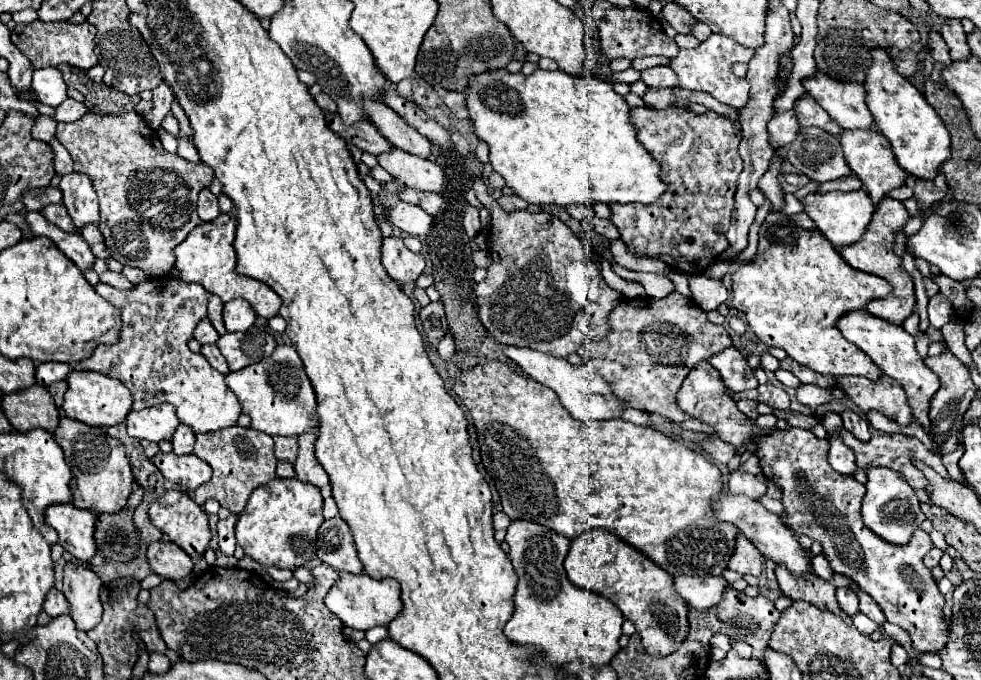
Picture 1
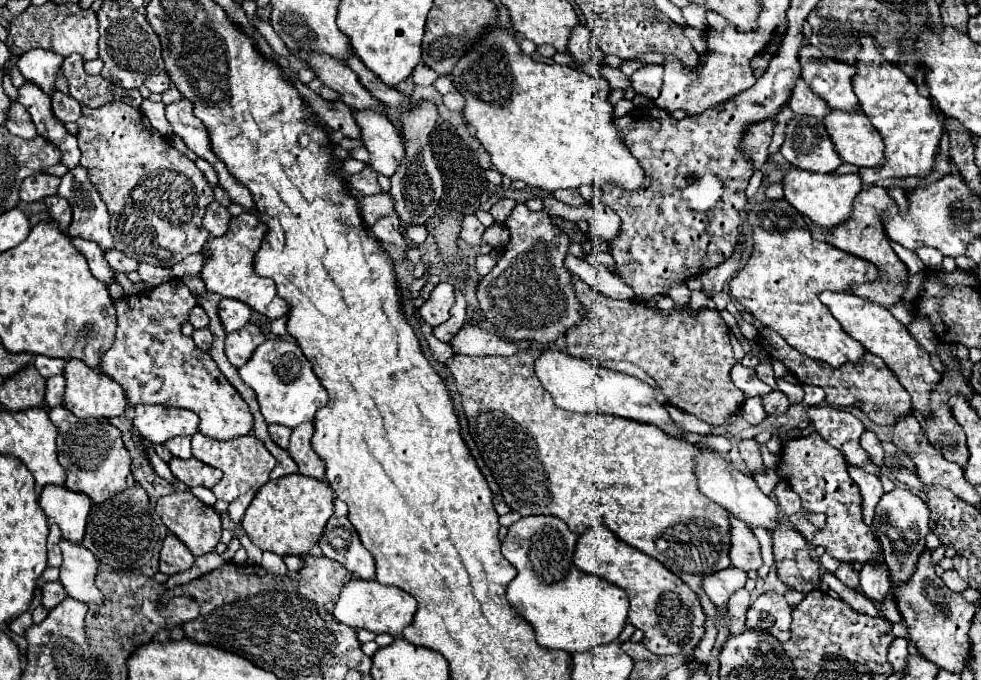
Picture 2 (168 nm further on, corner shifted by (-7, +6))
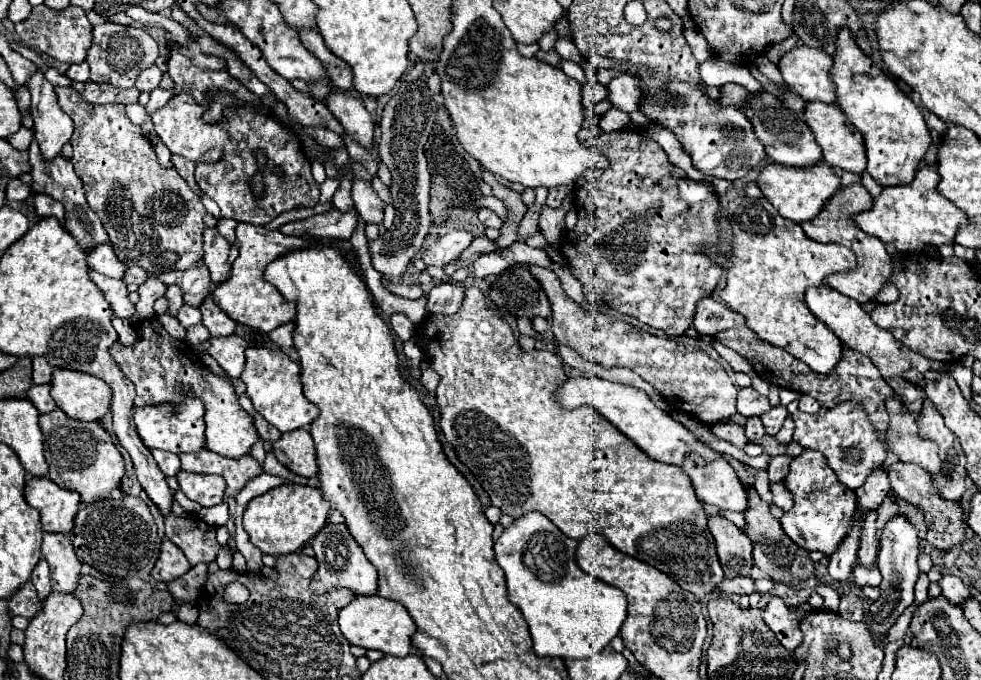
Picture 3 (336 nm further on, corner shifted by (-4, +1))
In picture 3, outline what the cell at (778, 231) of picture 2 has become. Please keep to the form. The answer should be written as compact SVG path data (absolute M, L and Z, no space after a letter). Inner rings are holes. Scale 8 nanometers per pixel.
M739 181L733 199L729 197L723 205L723 215L729 215L735 241L727 287L721 291L721 299L741 313L747 319L747 327L761 339L785 349L813 371L829 373L837 367L843 345L823 321L813 317L805 305L805 289L825 285L829 275L851 271L857 265L855 253L843 245L823 245L809 239L797 223L777 215L777 209L767 199L749 199Z

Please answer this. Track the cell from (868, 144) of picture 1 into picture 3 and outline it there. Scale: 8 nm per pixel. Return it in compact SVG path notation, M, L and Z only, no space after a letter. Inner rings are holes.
M807 103L805 107L805 123L811 127L819 147L823 149L823 159L827 165L851 173L863 173L867 167L867 153L865 153L865 141L861 137L861 131L853 127L853 123L847 121L845 113L839 105L825 105L825 103Z

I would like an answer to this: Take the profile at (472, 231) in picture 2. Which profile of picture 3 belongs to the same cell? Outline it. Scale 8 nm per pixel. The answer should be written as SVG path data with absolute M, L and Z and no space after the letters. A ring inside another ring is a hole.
M453 229L447 235L439 237L431 247L425 249L423 253L423 261L425 265L435 265L435 267L443 267L447 263L451 263L453 259L459 257L459 253L471 245L471 241L475 239L475 235L471 231L465 229Z

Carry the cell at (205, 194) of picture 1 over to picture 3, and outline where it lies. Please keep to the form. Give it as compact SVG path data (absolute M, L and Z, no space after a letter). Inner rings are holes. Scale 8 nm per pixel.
M205 227L203 239L205 239L205 255L203 255L203 261L209 267L209 273L211 273L213 283L219 283L221 279L229 277L227 257L229 257L231 243L215 227Z

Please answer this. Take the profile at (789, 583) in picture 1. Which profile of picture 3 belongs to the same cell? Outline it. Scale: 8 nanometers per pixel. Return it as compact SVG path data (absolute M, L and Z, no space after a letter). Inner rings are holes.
M749 487L749 511L745 513L745 519L747 519L745 533L753 541L753 559L755 559L755 565L763 573L767 573L775 583L799 587L803 581L807 581L809 577L815 575L815 565L813 565L813 561L809 557L809 551L801 549L799 545L795 545L785 535L779 519L775 519L771 515L769 505L765 501L761 501L761 497L757 495L757 491L753 487Z

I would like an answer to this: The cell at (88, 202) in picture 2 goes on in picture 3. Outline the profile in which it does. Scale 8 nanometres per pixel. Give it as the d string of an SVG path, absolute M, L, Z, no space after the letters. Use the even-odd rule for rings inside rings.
M101 243L101 245L87 249L85 257L87 257L87 263L91 269L95 269L107 277L119 277L119 279L123 277L125 265L115 257L113 247L109 243Z

